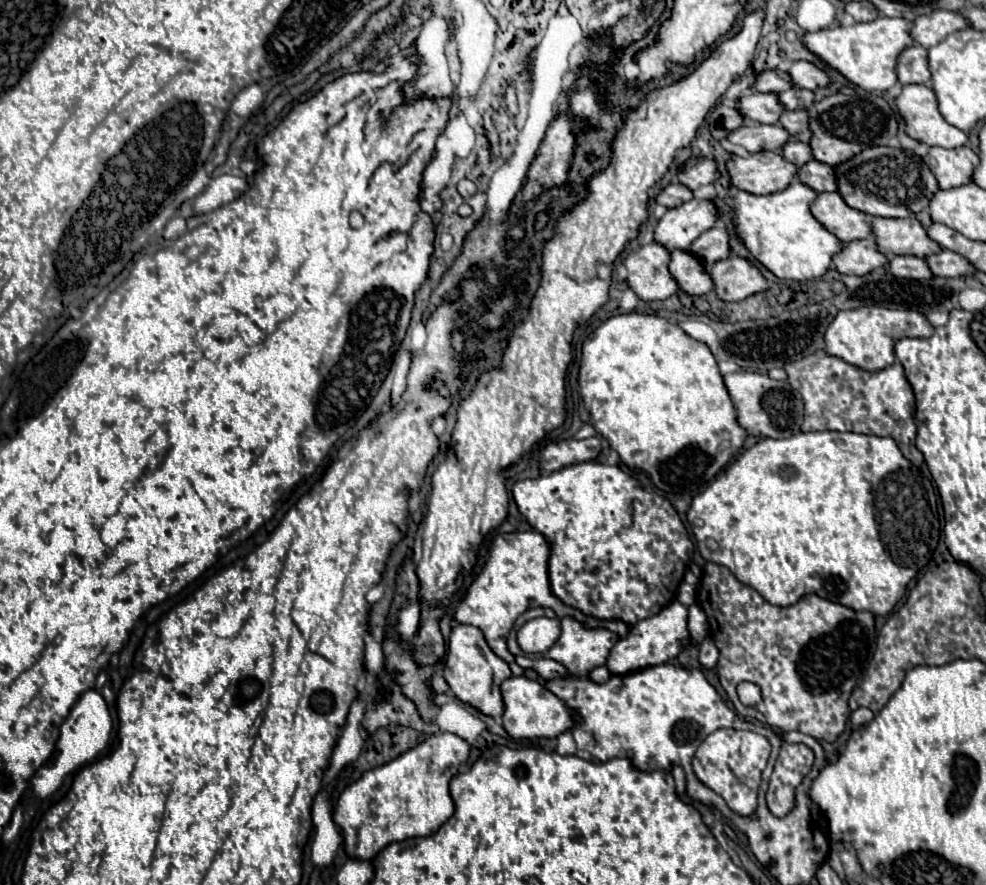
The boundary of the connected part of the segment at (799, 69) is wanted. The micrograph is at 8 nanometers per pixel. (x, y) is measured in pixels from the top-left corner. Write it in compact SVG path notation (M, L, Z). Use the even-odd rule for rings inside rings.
M796 62L788 70L788 74L792 78L792 84L796 88L804 88L804 90L816 90L816 88L828 86L828 82L830 82L828 76L810 62Z

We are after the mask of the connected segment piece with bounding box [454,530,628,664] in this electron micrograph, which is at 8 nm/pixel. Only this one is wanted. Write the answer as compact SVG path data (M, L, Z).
M534 530L506 534L506 540L500 534L494 536L490 542L490 550L488 550L484 568L474 578L474 582L468 586L466 594L462 596L462 600L458 602L458 606L454 610L454 618L460 624L470 624L470 626L480 628L490 650L508 664L514 662L514 656L506 648L506 636L512 630L514 620L522 612L526 612L528 608L534 608L534 606L548 606L548 608L556 610L558 616L574 616L574 620L578 620L586 628L606 628L610 632L616 632L620 638L626 636L626 632L628 632L628 624L624 624L620 620L614 620L614 622L596 620L596 618L584 616L582 612L562 604L550 590L548 552L550 552L550 546L548 546L546 538Z

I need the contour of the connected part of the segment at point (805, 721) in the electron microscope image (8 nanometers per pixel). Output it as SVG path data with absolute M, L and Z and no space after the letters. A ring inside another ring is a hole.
M708 562L698 586L698 606L708 616L710 638L716 640L720 650L718 660L718 678L722 688L728 692L732 704L742 716L752 716L764 724L778 728L780 732L800 730L808 736L820 740L836 740L844 728L850 714L848 698L864 672L864 666L870 658L870 648L876 638L874 614L856 612L848 606L834 604L816 594L800 598L794 606L772 606L766 602L754 588L740 584L732 572L724 566ZM740 682L752 682L762 690L762 702L756 706L744 706L738 698L736 686Z

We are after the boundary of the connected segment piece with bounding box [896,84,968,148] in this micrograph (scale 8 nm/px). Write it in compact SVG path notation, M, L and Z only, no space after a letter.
M924 84L904 86L900 96L896 98L896 106L898 106L898 112L904 120L904 130L910 138L924 142L928 146L940 146L940 148L958 148L968 142L968 136L962 130L944 122L944 118L938 112L938 102L936 102L936 96L930 86L924 86Z

